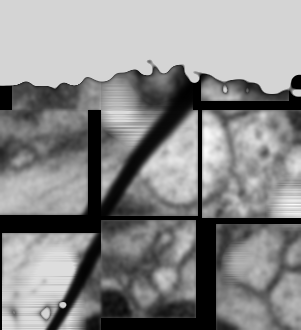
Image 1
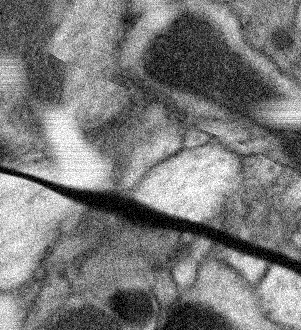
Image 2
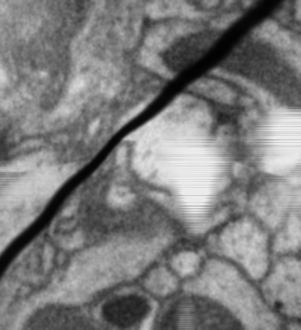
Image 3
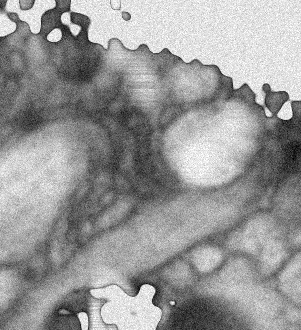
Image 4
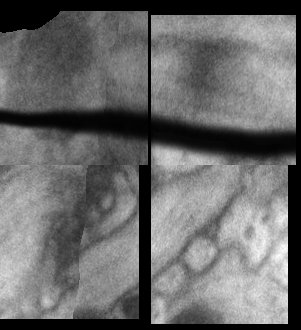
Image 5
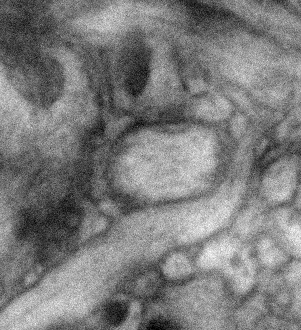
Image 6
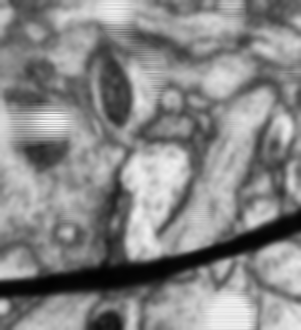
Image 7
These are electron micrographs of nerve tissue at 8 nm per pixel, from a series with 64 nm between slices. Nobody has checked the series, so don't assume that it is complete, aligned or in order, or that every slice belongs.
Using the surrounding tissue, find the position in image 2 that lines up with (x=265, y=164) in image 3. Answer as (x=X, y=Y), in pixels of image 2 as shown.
(x=281, y=196)

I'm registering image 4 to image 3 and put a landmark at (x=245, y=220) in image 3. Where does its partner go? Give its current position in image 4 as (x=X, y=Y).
(x=272, y=211)

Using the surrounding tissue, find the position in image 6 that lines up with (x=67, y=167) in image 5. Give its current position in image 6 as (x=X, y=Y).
(x=50, y=156)

